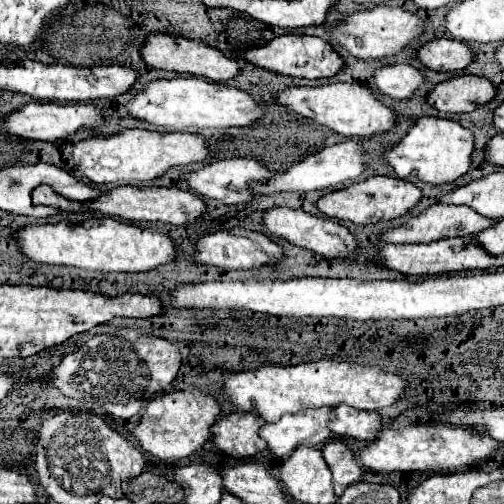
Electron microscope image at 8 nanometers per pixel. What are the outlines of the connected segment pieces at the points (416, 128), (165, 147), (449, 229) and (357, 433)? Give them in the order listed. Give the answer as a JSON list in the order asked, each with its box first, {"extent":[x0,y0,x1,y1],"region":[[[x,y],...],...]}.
[{"extent":[382,117,474,183],"region":[[[420,117],[398,143],[384,149],[382,159],[400,179],[416,177],[426,183],[450,183],[468,171],[472,149],[474,135],[460,123],[442,117]]]},{"extent":[72,129,212,185],"region":[[[126,129],[114,135],[96,135],[74,143],[72,159],[76,169],[96,185],[128,185],[150,181],[166,173],[168,167],[186,167],[194,161],[210,161],[212,151],[204,139],[192,133],[158,133],[146,129]]]},{"extent":[380,205,496,243],"region":[[[432,205],[426,211],[422,211],[420,215],[408,219],[406,223],[392,227],[388,231],[384,231],[380,235],[380,239],[384,243],[430,243],[436,239],[448,239],[448,237],[466,237],[466,235],[474,235],[482,229],[492,227],[496,221],[486,219],[482,215],[478,215],[474,209],[466,207],[466,205]]]},{"extent":[330,405,382,441],"region":[[[338,405],[330,419],[330,429],[338,437],[372,441],[382,431],[382,419],[376,411],[358,411],[350,405]]]}]

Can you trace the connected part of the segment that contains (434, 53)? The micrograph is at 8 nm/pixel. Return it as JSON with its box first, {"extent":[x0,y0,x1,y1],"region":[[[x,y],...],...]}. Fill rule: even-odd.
{"extent":[416,39,474,71],"region":[[[432,39],[416,51],[416,59],[432,71],[456,71],[472,63],[474,55],[460,41]]]}

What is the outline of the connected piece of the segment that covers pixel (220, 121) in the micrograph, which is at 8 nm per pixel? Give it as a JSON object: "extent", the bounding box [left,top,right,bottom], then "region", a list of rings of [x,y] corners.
{"extent":[128,77,262,131],"region":[[[198,77],[154,79],[146,85],[146,89],[138,91],[132,97],[128,111],[136,119],[144,119],[148,123],[174,131],[190,131],[192,127],[194,131],[206,127],[246,127],[262,117],[260,107],[252,101],[248,93],[232,85],[214,83]]]}

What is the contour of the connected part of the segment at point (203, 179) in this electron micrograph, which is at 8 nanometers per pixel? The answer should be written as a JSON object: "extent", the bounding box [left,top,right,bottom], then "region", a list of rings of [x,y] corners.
{"extent":[184,159,270,205],"region":[[[228,159],[204,165],[198,171],[184,171],[184,181],[196,193],[224,201],[226,205],[244,203],[252,199],[246,183],[252,179],[266,179],[270,171],[256,159]]]}

